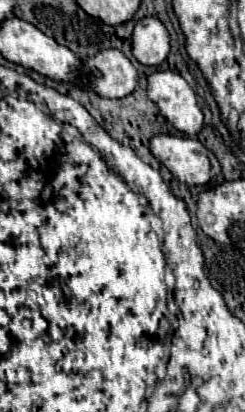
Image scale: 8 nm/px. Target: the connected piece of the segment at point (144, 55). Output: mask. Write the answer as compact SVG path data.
M141 18L133 30L133 54L145 66L159 66L171 50L171 38L159 18Z

